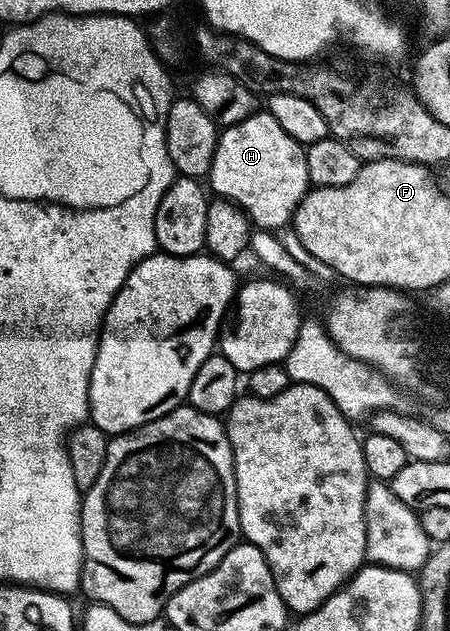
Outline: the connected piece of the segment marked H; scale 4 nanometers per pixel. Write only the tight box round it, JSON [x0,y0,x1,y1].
[207,112,310,231]

